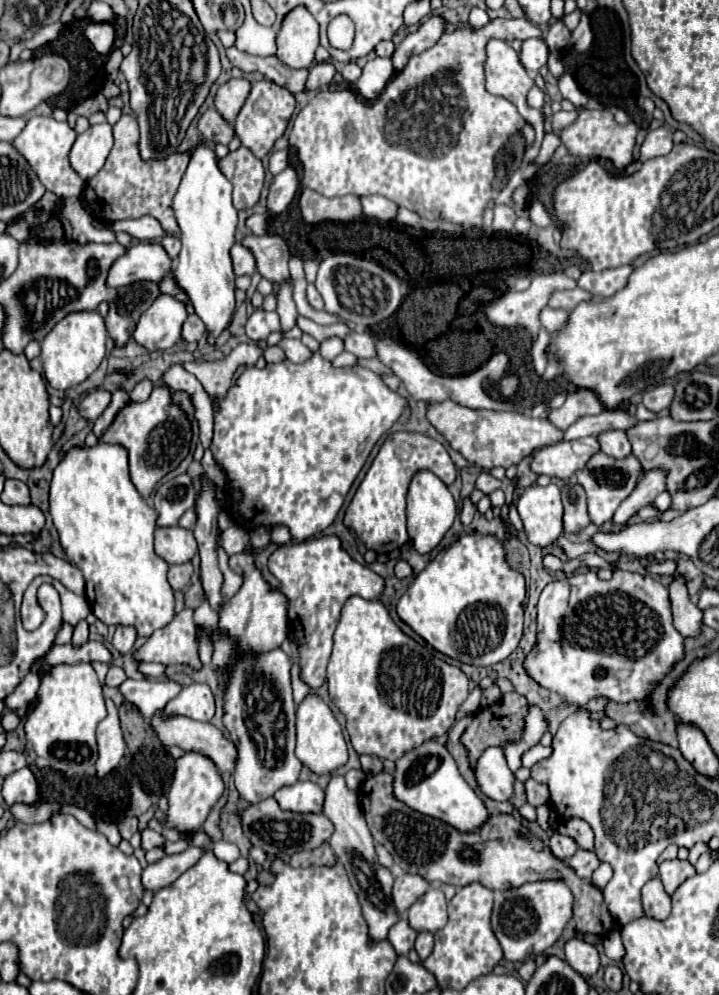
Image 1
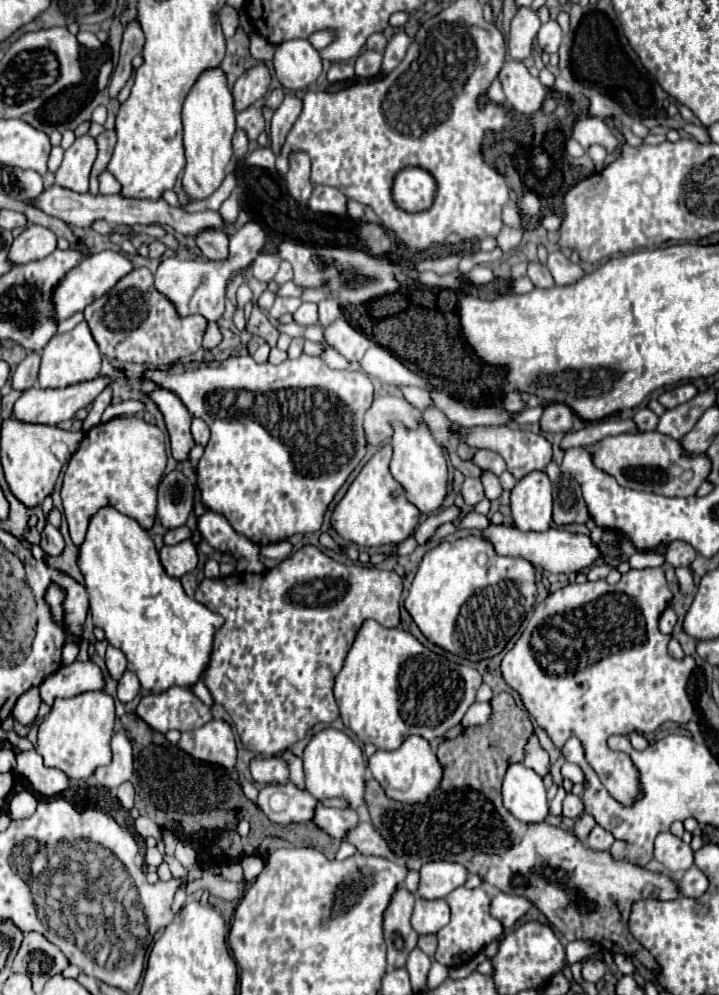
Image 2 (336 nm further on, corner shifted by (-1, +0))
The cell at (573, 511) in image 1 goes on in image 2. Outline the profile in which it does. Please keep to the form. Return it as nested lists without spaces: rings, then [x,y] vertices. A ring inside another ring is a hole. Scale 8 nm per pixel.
[[[561,474],[553,482],[553,522],[565,526],[565,524],[585,524],[587,520],[589,512],[583,502],[579,484],[569,474]]]

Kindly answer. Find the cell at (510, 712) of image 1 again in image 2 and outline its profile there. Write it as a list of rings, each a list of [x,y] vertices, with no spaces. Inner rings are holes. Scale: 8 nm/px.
[[[503,692],[495,696],[493,700],[493,714],[485,726],[465,728],[461,736],[453,740],[441,742],[437,748],[437,760],[443,768],[443,778],[439,788],[431,794],[427,802],[419,804],[403,804],[395,802],[385,796],[377,780],[367,780],[367,806],[373,820],[373,826],[387,838],[387,842],[393,846],[393,852],[401,858],[405,858],[409,870],[419,870],[423,864],[433,860],[449,860],[449,862],[461,862],[467,866],[471,874],[477,874],[483,878],[483,882],[497,886],[501,892],[523,896],[529,902],[533,902],[541,914],[549,920],[551,926],[567,940],[595,940],[603,948],[611,948],[613,954],[633,956],[637,958],[647,970],[659,972],[659,966],[655,958],[629,934],[627,922],[629,922],[629,910],[637,898],[657,898],[657,900],[675,900],[679,898],[677,882],[661,872],[651,872],[643,866],[637,866],[627,860],[615,860],[607,850],[591,850],[583,846],[583,842],[559,828],[551,826],[547,822],[541,824],[525,824],[517,820],[501,802],[501,782],[507,772],[507,768],[513,762],[523,762],[525,756],[525,744],[529,736],[533,734],[533,724],[529,720],[527,710],[519,708],[511,694]]]

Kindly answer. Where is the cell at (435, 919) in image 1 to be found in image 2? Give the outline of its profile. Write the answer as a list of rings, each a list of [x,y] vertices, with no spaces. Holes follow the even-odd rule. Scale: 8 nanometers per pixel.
[[[415,900],[411,924],[417,934],[435,934],[449,922],[449,906],[445,900]]]

